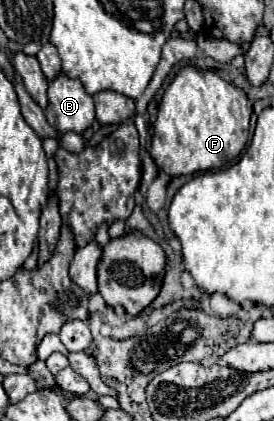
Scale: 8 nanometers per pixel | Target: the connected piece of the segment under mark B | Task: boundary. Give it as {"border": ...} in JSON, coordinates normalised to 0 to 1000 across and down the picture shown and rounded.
{"border":[[[215,176],[179,195],[179,252],[164,276],[208,314],[281,314],[296,318],[347,285],[339,233],[310,219],[296,190]]]}

